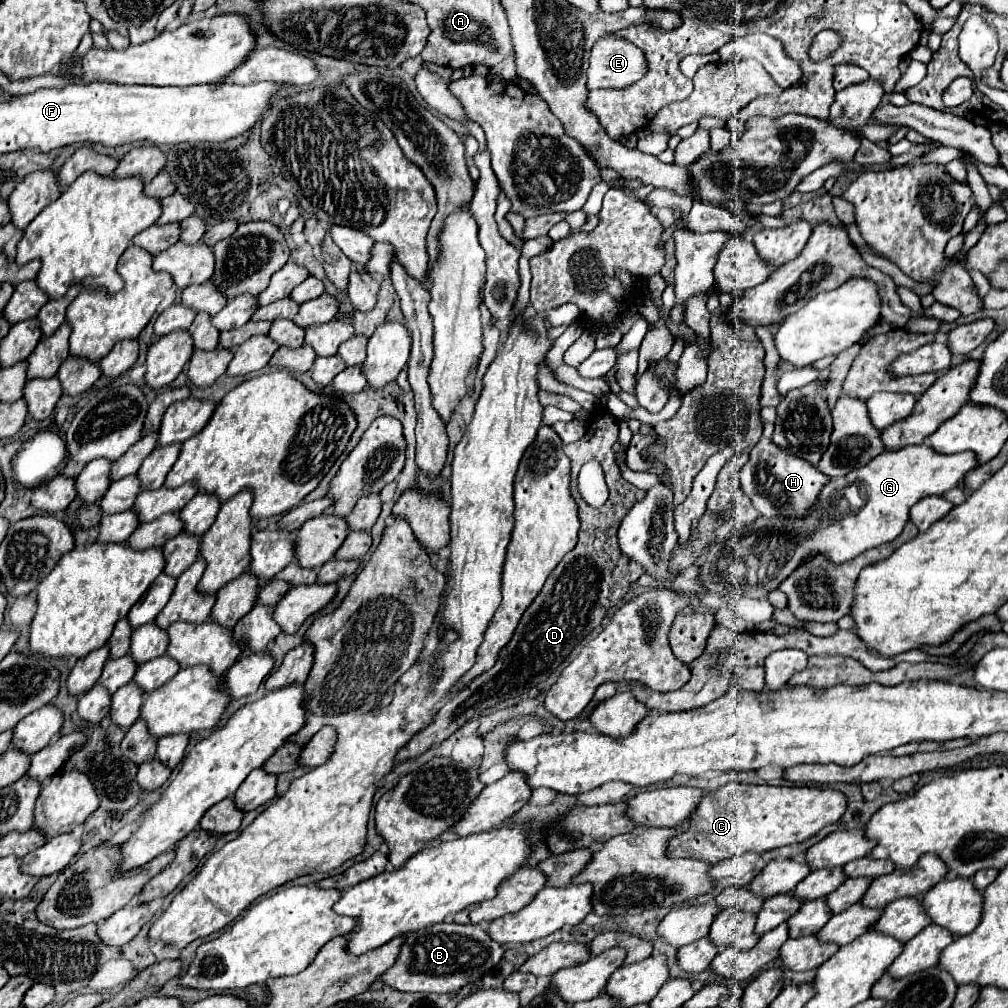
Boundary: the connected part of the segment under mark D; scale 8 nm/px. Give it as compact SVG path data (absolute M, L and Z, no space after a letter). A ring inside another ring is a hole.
M598 408L598 412L594 410L588 420L586 434L578 442L564 446L564 452L572 462L572 482L574 482L572 494L574 498L580 498L578 508L580 508L582 526L576 548L562 558L556 570L552 570L544 588L524 612L512 640L500 650L496 664L490 670L476 676L462 690L458 690L456 696L450 696L450 700L436 714L434 722L424 730L420 730L412 738L412 742L408 742L406 748L398 754L398 762L418 756L426 752L432 744L446 740L462 724L466 724L470 718L478 716L486 708L492 708L514 696L522 696L532 686L548 680L548 676L568 658L574 646L602 624L606 610L612 608L616 602L620 602L622 596L628 592L628 586L644 574L642 566L638 566L634 560L624 558L618 545L617 532L622 518L638 500L646 496L646 492L624 482L614 456L616 440L618 440L618 418L610 410ZM592 458L598 458L602 462L602 468L606 472L606 484L610 488L608 502L598 510L588 506L576 488L580 466Z

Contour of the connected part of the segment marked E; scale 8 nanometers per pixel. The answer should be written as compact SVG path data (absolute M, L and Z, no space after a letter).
M606 32L590 52L588 90L626 88L646 76L646 54L626 38Z

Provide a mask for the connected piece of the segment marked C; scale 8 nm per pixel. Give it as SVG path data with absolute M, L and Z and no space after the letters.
M732 782L708 794L694 818L682 826L682 834L670 840L670 856L694 856L708 862L722 862L732 856L756 850L766 852L788 844L804 842L828 824L836 824L846 812L846 796L840 790L808 786L770 786Z

